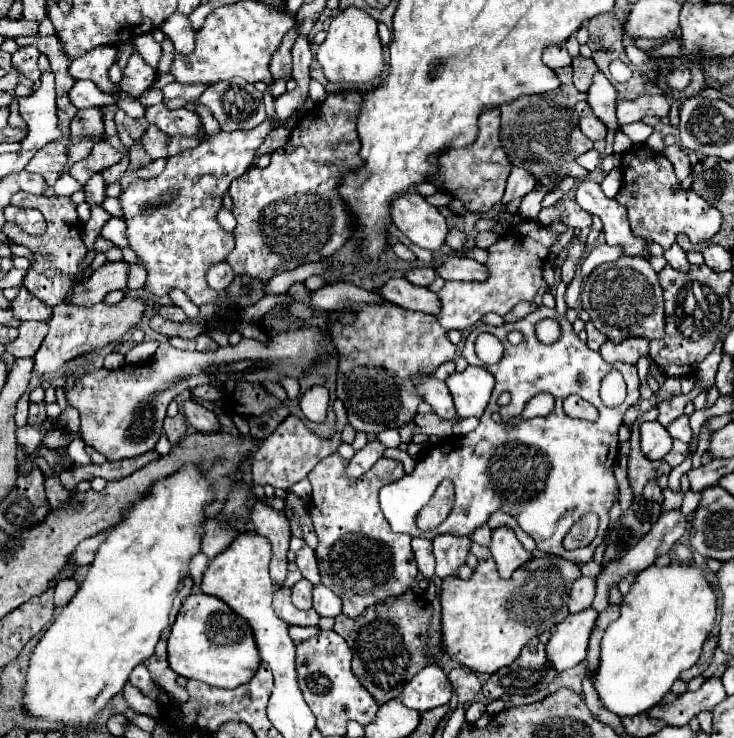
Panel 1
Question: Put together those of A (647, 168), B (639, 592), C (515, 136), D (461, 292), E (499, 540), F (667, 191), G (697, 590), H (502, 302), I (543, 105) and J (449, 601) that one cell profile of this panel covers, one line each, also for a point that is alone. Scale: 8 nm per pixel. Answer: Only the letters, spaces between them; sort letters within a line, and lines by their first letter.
A F
B G
C I
D H
E
J

